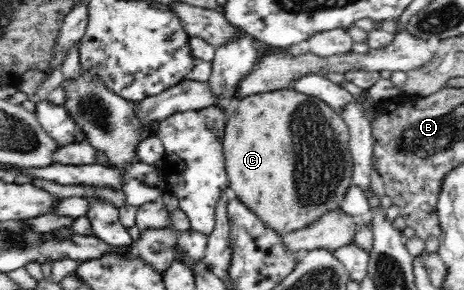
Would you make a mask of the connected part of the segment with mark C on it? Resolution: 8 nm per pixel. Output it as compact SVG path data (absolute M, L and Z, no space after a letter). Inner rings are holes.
M291 88L278 89L277 91L268 91L248 95L239 100L237 110L227 118L225 133L222 139L222 148L224 153L224 165L226 166L226 174L228 175L228 189L232 194L236 195L249 210L255 212L259 219L265 222L265 226L279 232L283 235L287 232L307 227L310 223L318 220L328 211L333 211L341 207L347 188L352 185L353 175L353 156L349 149L350 132L345 121L337 110L334 110L322 99L307 95Z

